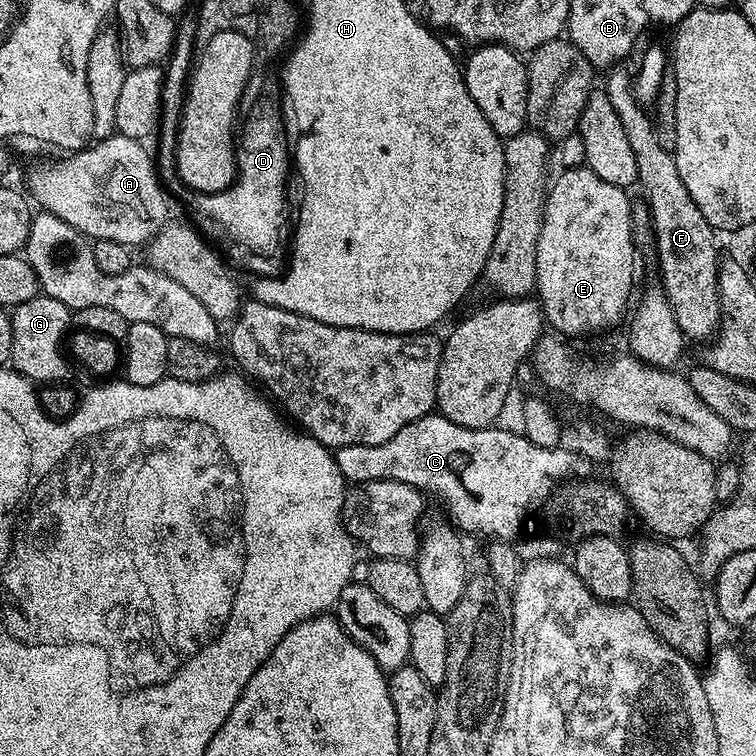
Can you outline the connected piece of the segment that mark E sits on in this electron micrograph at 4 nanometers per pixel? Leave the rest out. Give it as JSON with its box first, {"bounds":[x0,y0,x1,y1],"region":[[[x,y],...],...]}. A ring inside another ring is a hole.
{"bounds":[535,166,638,337],"region":[[[587,166],[578,168],[564,168],[561,176],[551,181],[548,189],[548,200],[544,204],[544,221],[538,238],[538,258],[536,259],[536,286],[535,295],[538,297],[540,311],[544,313],[544,319],[552,324],[561,337],[584,336],[587,332],[600,332],[603,328],[612,328],[620,319],[625,319],[624,311],[629,311],[632,296],[632,275],[636,272],[636,251],[638,245],[632,235],[632,206],[633,201],[628,200],[629,193],[618,186],[610,186],[610,182],[602,182],[598,174],[594,174]]]}

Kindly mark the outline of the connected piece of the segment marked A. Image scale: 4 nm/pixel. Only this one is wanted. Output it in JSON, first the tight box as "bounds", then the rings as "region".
{"bounds":[27,134,170,245],"region":[[[119,134],[97,140],[80,152],[65,155],[64,161],[34,165],[28,172],[27,191],[43,211],[70,222],[93,241],[147,245],[169,219],[170,200],[161,187],[157,165],[144,147],[141,141]]]}

